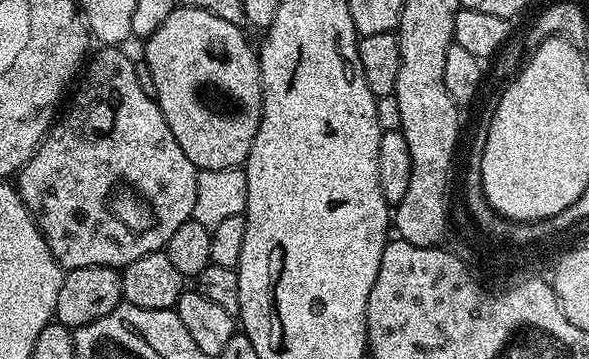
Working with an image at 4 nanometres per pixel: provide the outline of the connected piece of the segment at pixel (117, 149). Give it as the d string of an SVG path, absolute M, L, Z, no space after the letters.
M102 47L99 50L95 57L93 54L89 58L88 64L81 74L80 84L73 90L73 93L75 92L74 102L71 103L70 110L66 114L63 112L51 125L50 130L46 132L46 137L42 140L41 145L38 146L38 150L35 151L34 158L25 162L19 168L22 170L18 173L18 181L16 180L16 188L20 199L28 207L34 224L37 225L38 230L44 235L52 255L58 260L58 264L62 266L63 270L66 271L92 267L93 265L106 265L118 271L128 263L132 263L144 255L165 250L168 239L172 239L174 232L184 222L193 218L193 208L197 203L199 170L194 168L194 165L188 159L188 155L184 155L180 143L176 143L176 135L172 135L172 127L168 127L158 102L154 100L151 94L144 91L144 87L140 87L140 79L136 79L135 62L130 62L121 53L123 51L121 48Z

